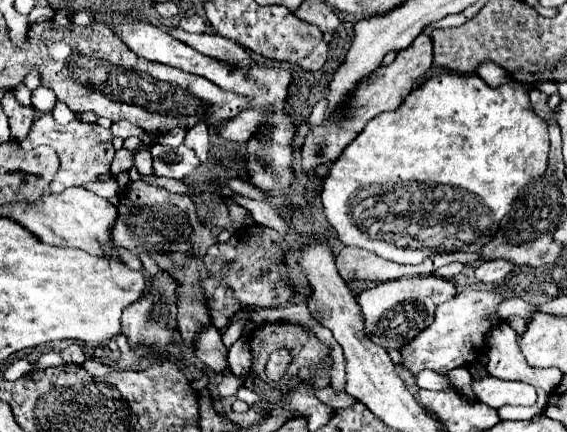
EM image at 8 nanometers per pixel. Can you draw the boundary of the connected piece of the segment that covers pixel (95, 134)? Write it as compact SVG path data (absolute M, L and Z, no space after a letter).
M44 113L42 117L44 119L34 121L34 125L38 125L38 129L34 127L32 133L27 136L25 141L20 143L20 146L24 151L30 151L36 145L48 145L58 153L60 169L50 183L52 193L60 193L60 191L64 191L68 187L74 187L74 185L86 185L86 183L96 181L98 177L102 177L104 173L110 171L110 163L114 159L110 129L104 129L96 123L82 123L78 119L70 121L68 125L56 125L56 121L52 119L50 113Z

